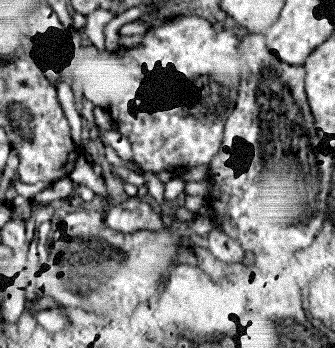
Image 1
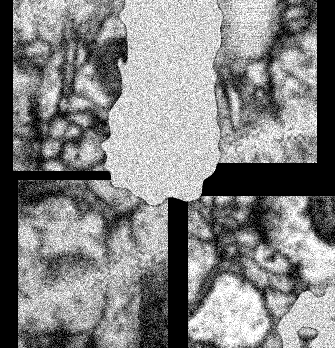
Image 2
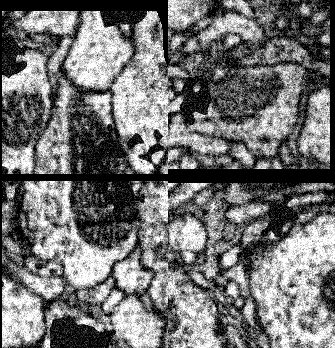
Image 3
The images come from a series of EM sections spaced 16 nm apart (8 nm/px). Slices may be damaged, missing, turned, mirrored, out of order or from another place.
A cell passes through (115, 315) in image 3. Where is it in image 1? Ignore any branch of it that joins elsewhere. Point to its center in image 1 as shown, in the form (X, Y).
(333, 304)

